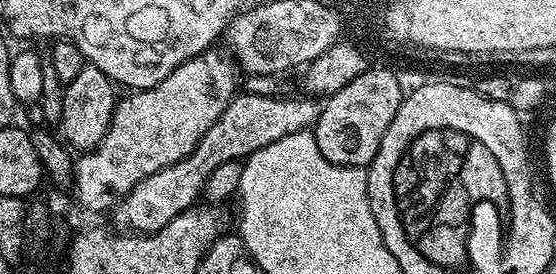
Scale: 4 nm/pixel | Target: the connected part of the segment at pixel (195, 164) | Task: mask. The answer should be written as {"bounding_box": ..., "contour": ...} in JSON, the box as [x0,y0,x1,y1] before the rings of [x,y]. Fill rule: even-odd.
{"bounding_box":[115,93,322,232],"contour":[[[237,93],[189,158],[183,158],[178,164],[159,170],[154,176],[148,176],[116,203],[115,225],[132,232],[161,230],[166,224],[170,224],[170,220],[174,220],[174,216],[197,205],[204,192],[204,181],[208,179],[210,172],[214,172],[214,168],[224,162],[246,159],[258,152],[258,148],[274,140],[282,140],[282,136],[315,127],[322,109],[321,103],[315,97],[303,97],[271,98],[268,94]]]}

